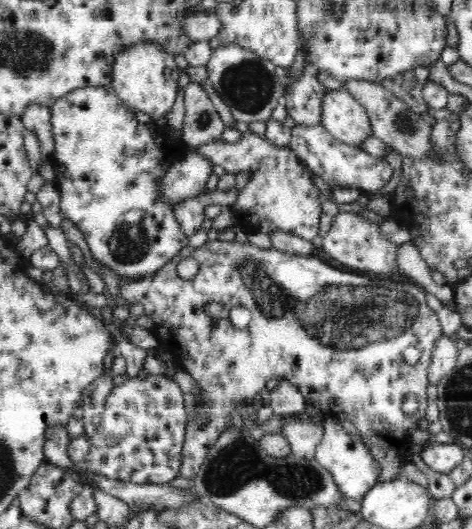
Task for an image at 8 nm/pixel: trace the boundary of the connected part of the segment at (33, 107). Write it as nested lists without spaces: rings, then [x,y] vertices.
[[[31,104],[21,117],[24,128],[37,135],[43,158],[50,159],[55,152],[55,139],[51,127],[51,112],[43,105]]]

